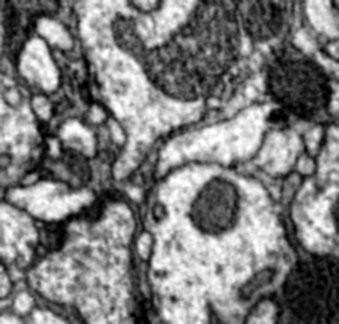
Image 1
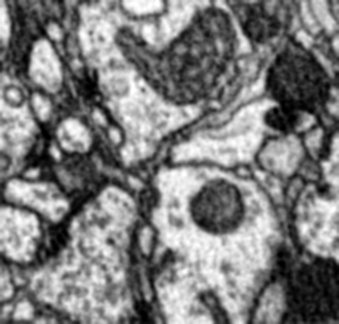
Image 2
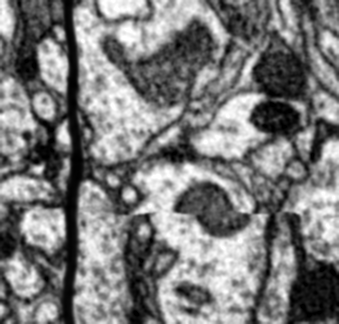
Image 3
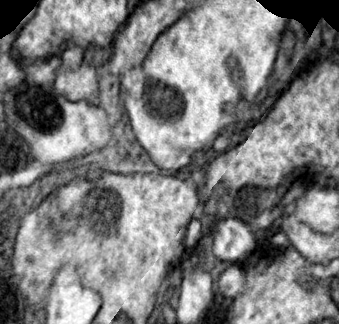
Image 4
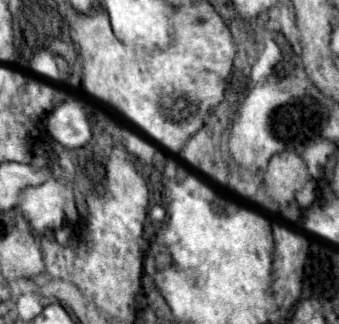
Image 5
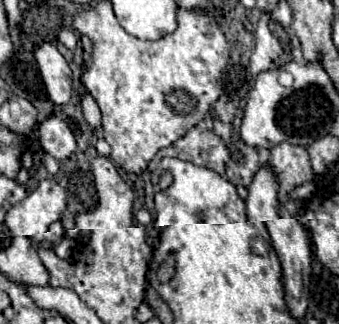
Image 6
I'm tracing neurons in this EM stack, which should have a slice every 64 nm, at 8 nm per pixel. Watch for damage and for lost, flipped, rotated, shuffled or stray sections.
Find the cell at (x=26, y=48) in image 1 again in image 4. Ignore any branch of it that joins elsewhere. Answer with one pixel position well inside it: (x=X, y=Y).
(x=195, y=294)

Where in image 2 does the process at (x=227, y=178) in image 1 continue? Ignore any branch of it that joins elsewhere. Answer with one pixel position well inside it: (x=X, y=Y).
(x=218, y=234)

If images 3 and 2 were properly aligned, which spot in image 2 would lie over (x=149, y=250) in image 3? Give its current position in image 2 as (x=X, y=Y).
(x=152, y=248)

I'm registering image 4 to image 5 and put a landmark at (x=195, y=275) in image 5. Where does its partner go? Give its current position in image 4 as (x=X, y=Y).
(x=232, y=70)

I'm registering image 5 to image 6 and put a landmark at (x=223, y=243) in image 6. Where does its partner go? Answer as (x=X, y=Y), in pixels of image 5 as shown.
(x=223, y=231)

